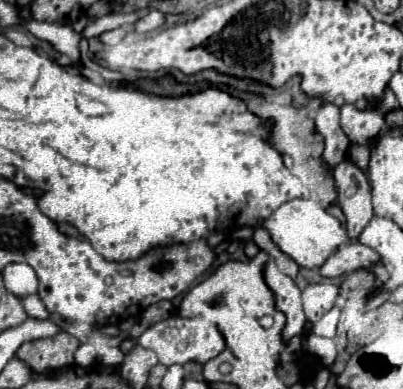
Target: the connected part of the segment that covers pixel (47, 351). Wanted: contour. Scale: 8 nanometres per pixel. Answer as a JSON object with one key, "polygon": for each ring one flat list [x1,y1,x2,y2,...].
{"polygon":[[56,333,48,339,24,343,16,357,24,359,32,369,62,369,74,367,74,353,80,341,70,333]]}

